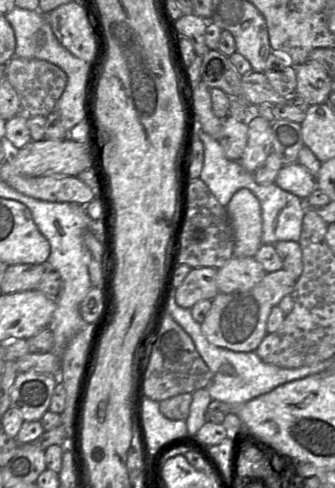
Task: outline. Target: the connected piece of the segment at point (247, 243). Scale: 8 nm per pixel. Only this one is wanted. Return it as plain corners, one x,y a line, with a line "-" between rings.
240,189
232,196
226,209
235,235
234,256
254,257
263,244
258,198
250,190

